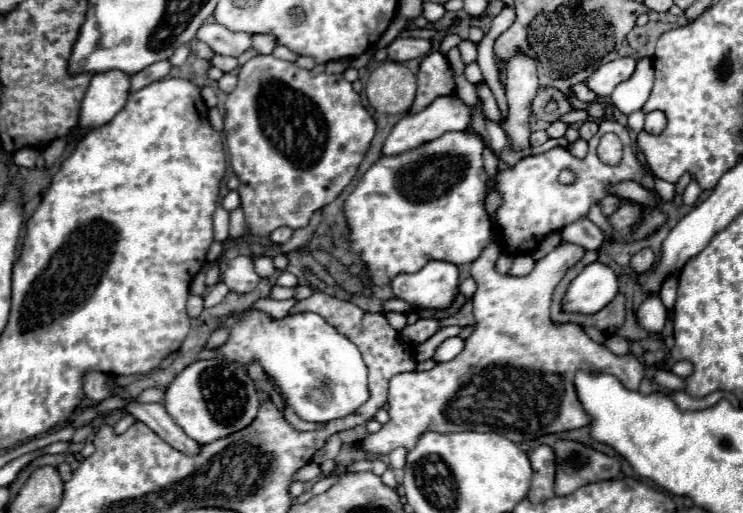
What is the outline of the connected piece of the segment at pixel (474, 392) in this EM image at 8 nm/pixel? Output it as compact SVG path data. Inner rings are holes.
M497 242L485 246L481 256L471 262L471 276L477 282L477 292L473 294L473 316L475 330L465 340L465 350L451 362L437 364L425 372L405 372L395 374L389 382L389 416L391 420L375 434L369 434L361 440L361 448L369 454L389 454L397 446L405 446L411 450L419 432L435 430L435 432L497 432L511 442L529 442L533 438L565 432L573 428L581 428L591 424L591 416L581 406L575 392L575 372L583 370L589 374L611 374L615 376L627 390L637 390L645 370L637 362L635 356L615 356L601 344L595 344L587 338L585 330L579 324L555 324L549 316L551 298L555 286L561 282L565 272L577 264L585 256L585 248L571 242L561 242L553 252L541 258L533 272L523 278L515 278L509 274L501 274L495 268L495 262L502 251Z

